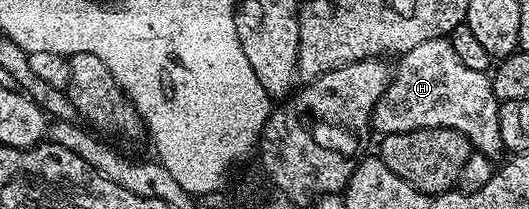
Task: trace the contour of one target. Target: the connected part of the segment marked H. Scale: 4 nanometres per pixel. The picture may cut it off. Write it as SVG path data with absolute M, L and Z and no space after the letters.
M448 37L427 40L423 44L415 44L415 48L406 50L396 59L391 70L391 77L383 96L373 109L371 126L378 135L398 134L399 132L411 132L423 128L451 128L460 134L466 134L469 145L476 153L485 154L488 158L496 159L497 153L505 150L503 136L499 136L499 108L501 102L493 92L493 84L490 75L484 70L467 68L463 60L451 48Z

